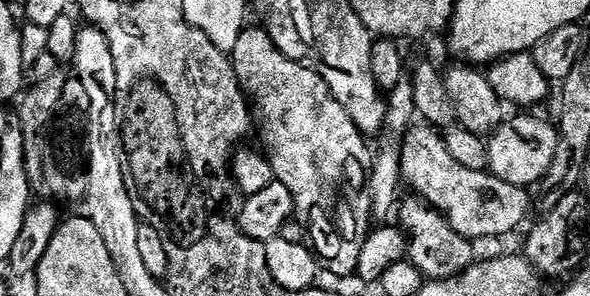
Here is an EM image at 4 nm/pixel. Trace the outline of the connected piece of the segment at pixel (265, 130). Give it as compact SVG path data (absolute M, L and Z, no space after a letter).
M264 27L242 28L231 59L241 89L245 91L246 97L251 98L251 116L256 127L257 124L261 127L261 140L265 143L264 151L273 167L276 183L285 184L287 190L291 190L296 211L305 212L309 219L309 236L313 239L311 247L314 253L333 267L335 275L352 277L359 266L365 238L371 231L369 220L374 219L373 197L369 190L367 171L371 148L369 152L365 145L366 137L355 126L351 114L347 114L347 110L339 106L321 75L300 60L287 58L287 54L277 49Z

